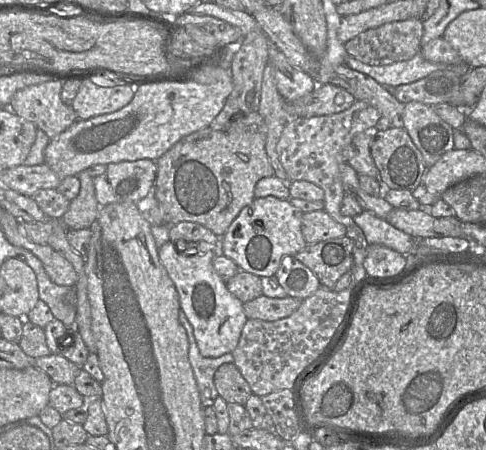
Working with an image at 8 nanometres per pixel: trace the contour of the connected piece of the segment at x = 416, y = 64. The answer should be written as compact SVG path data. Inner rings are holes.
M420 52L412 59L388 65L368 65L352 56L347 56L345 61L351 69L368 75L386 88L395 88L398 85L415 82L434 71L449 66L443 63L429 62Z

